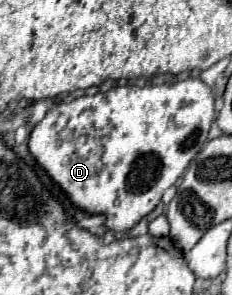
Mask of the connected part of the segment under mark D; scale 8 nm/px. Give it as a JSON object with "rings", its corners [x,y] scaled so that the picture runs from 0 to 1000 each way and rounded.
{"rings":[[[806,261],[754,288],[513,288],[453,315],[349,322],[297,349],[237,356],[142,437],[125,519],[323,702],[401,729],[444,729],[461,783],[539,790],[668,708],[703,654],[780,600],[815,546],[841,532],[841,512],[866,512],[892,485],[918,383],[927,356],[909,295],[849,261]]]}

